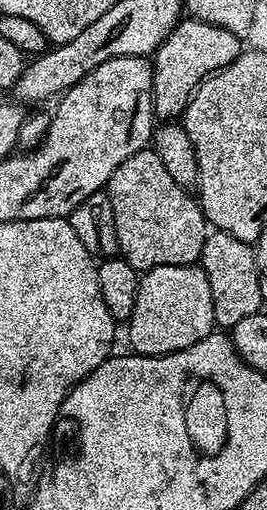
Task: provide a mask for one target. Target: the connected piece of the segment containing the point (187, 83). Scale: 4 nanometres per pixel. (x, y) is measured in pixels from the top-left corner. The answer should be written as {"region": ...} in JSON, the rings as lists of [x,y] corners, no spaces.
{"region":[[[183,18],[178,25],[168,34],[166,41],[159,46],[152,56],[154,70],[154,114],[159,121],[174,122],[185,113],[188,102],[194,96],[195,90],[201,86],[207,76],[218,72],[221,68],[227,68],[235,58],[241,56],[244,51],[243,41],[235,32],[224,30],[215,24],[209,24],[203,20]]]}

